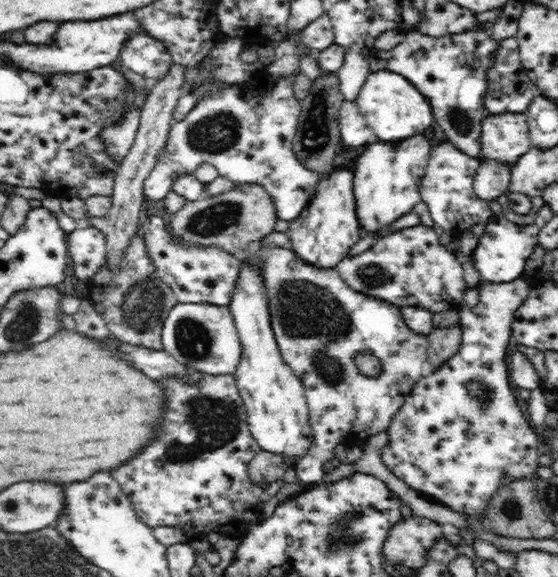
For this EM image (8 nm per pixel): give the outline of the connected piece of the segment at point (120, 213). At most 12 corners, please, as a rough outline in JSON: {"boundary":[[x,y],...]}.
{"boundary":[[184,72],[151,84],[134,142],[118,166],[106,235],[110,267],[138,232],[144,181],[164,148]]}

